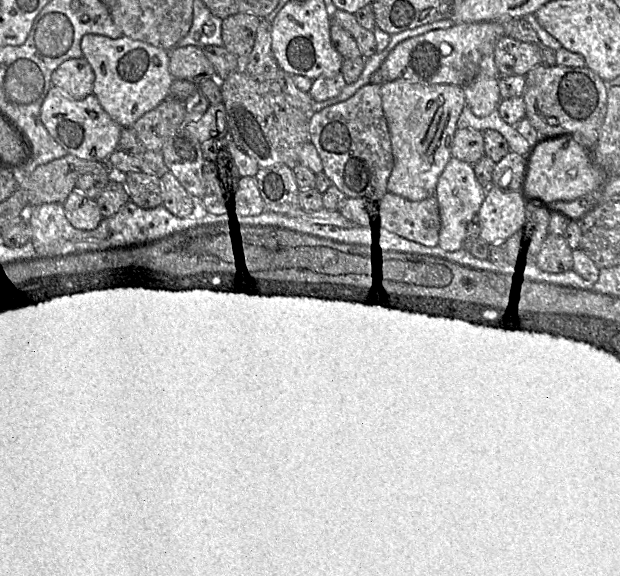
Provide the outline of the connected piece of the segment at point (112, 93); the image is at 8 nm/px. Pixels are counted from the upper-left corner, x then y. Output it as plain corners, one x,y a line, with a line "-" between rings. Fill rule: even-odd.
96,34
83,36
81,50
95,75
93,94
121,127
132,127
141,116
170,95
174,78
169,71
168,51
127,36
111,39

